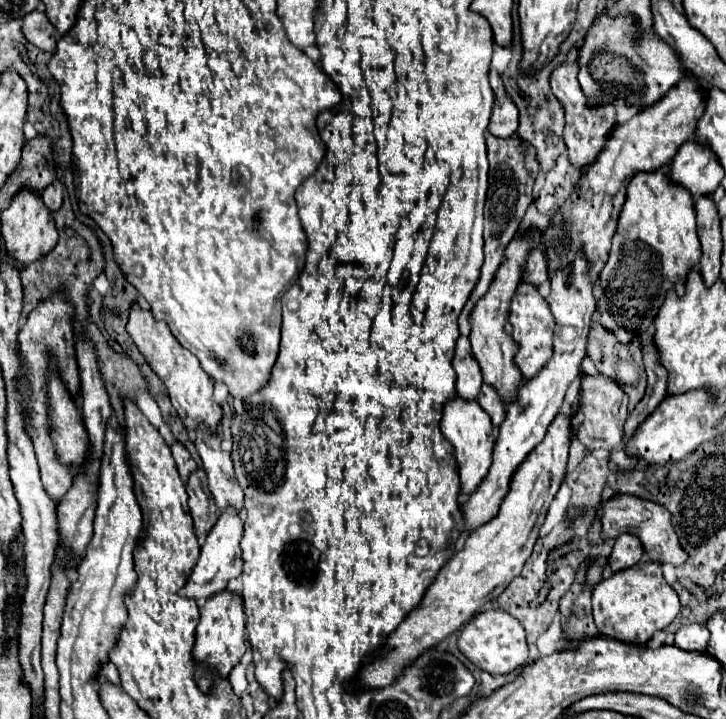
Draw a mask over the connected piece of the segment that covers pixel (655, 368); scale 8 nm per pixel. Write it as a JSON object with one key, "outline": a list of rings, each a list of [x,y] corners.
{"outline":[[[654,344],[646,348],[644,366],[646,366],[646,374],[648,374],[648,388],[646,388],[646,394],[640,400],[640,404],[634,408],[634,412],[626,420],[626,426],[624,426],[624,444],[632,438],[632,434],[636,432],[636,428],[656,410],[656,406],[666,398],[666,380],[668,380],[668,374],[666,374],[666,370],[658,362],[658,350],[656,350]]]}

